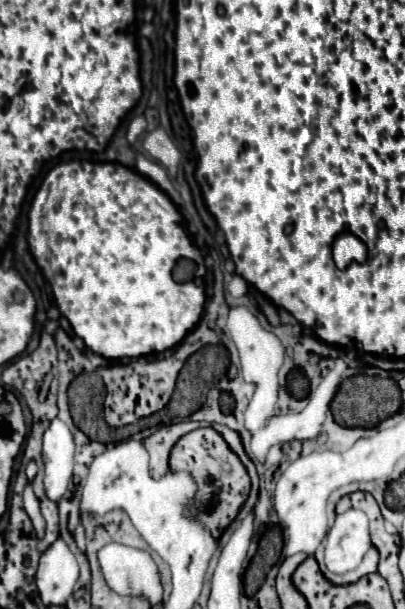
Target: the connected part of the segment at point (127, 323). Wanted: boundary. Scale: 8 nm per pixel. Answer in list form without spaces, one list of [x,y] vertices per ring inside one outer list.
[[[71,160],[70,163],[69,161],[60,163],[51,169],[45,177],[33,199],[28,219],[28,245],[36,263],[50,283],[55,304],[61,314],[68,318],[68,322],[72,324],[74,332],[84,340],[84,344],[92,352],[96,352],[96,354],[100,354],[104,358],[138,358],[138,356],[161,353],[168,350],[168,348],[172,348],[172,346],[176,346],[188,332],[194,329],[196,324],[199,324],[207,300],[205,290],[200,288],[200,286],[196,286],[194,282],[178,284],[172,278],[172,268],[174,268],[176,260],[194,256],[194,262],[197,264],[198,270],[198,264],[204,262],[204,259],[200,250],[190,242],[190,238],[188,238],[188,234],[184,230],[182,214],[178,212],[174,202],[158,186],[148,182],[136,170],[131,170],[121,164],[112,162],[94,163]]]

